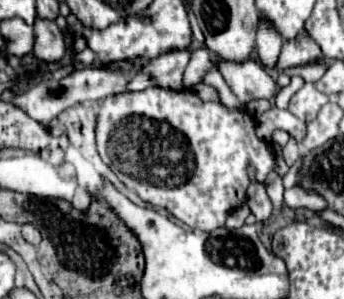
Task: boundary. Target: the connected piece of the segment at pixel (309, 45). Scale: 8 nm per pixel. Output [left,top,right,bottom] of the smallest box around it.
[277,30,323,70]

